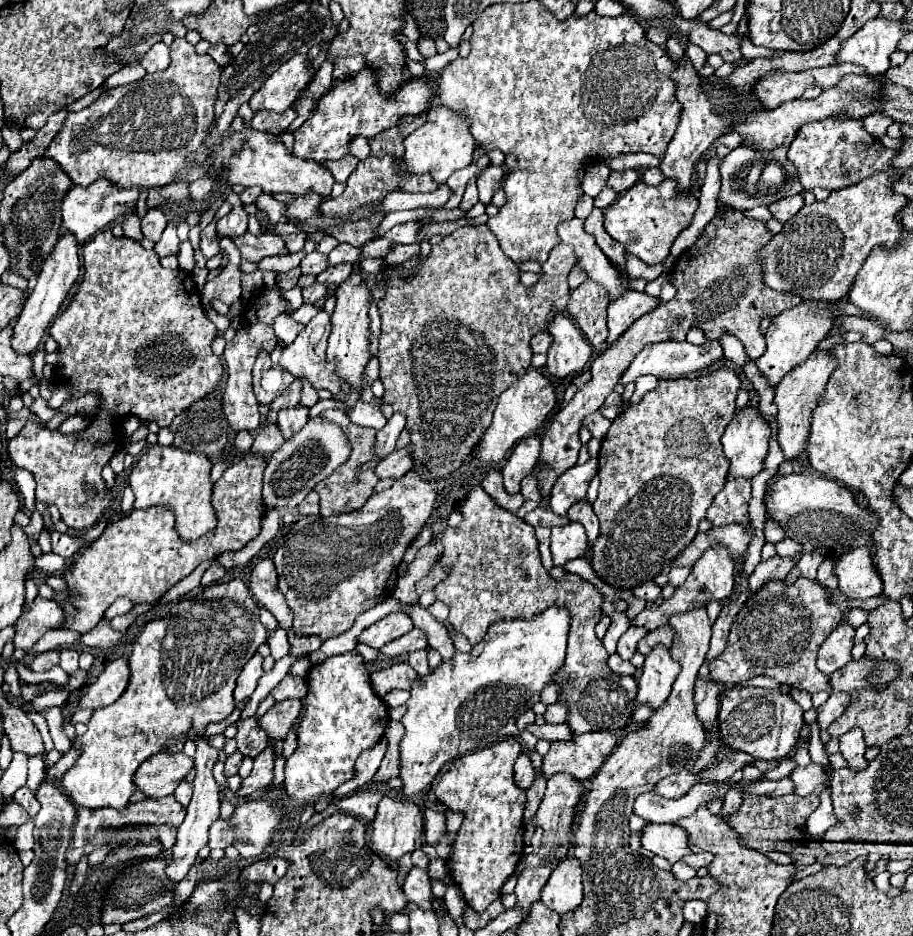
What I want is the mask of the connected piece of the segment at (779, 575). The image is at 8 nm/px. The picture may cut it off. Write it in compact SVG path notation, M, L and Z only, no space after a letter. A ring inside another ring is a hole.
M772 557L768 561L762 561L754 573L748 577L748 593L754 595L764 583L768 583L770 579L784 579L788 575L788 571L796 565L798 559L780 559L780 557Z

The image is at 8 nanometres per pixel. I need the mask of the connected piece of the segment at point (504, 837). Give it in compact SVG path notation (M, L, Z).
M508 737L492 747L462 755L438 775L432 787L440 803L444 803L450 811L464 815L464 821L452 841L448 875L474 911L484 911L498 897L504 881L514 873L524 855L522 809L526 803L526 791L514 783L512 773L512 765L520 751L520 741Z

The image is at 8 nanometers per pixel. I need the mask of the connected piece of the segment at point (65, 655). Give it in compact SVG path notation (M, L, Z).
M64 647L64 649L58 649L58 655L60 655L60 667L66 671L66 673L74 673L78 669L78 651L72 649L72 647Z

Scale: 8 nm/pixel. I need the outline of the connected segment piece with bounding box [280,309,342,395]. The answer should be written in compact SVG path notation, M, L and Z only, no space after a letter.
M322 309L304 327L304 331L296 337L296 341L284 347L284 353L282 353L282 359L280 359L280 367L288 369L298 379L306 377L316 389L330 389L334 395L338 395L342 391L340 379L336 379L336 375L332 375L332 363L326 363L326 341L328 341L328 335L330 335L330 315Z

